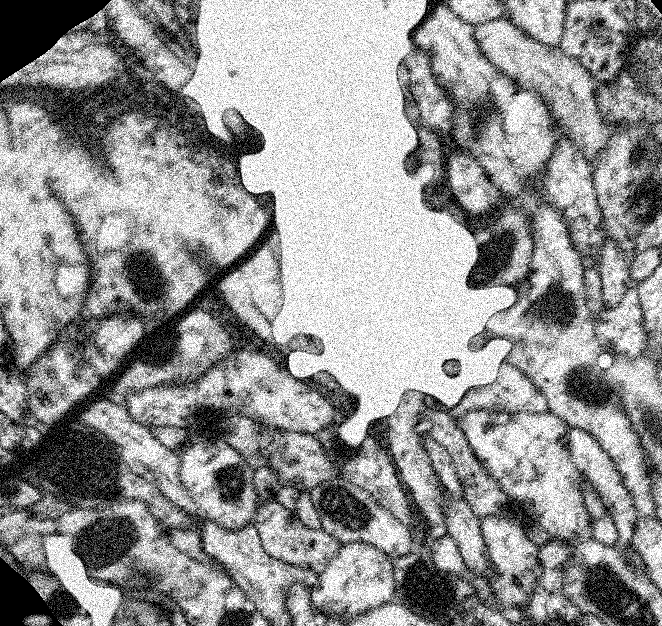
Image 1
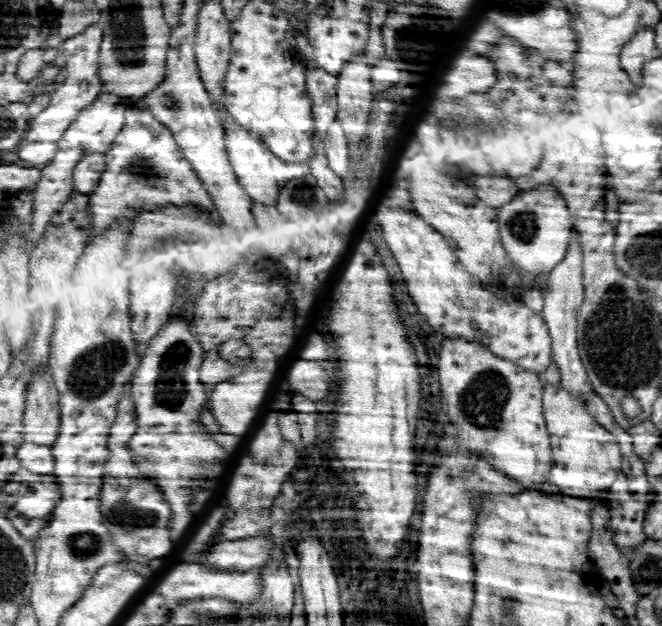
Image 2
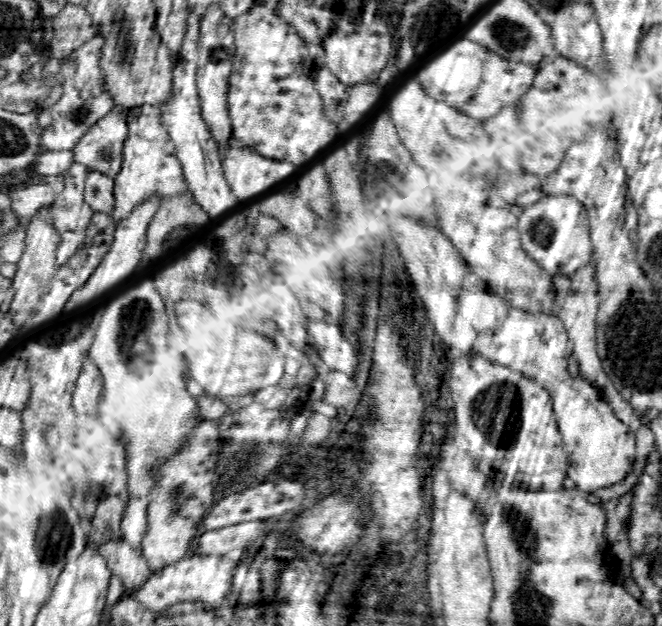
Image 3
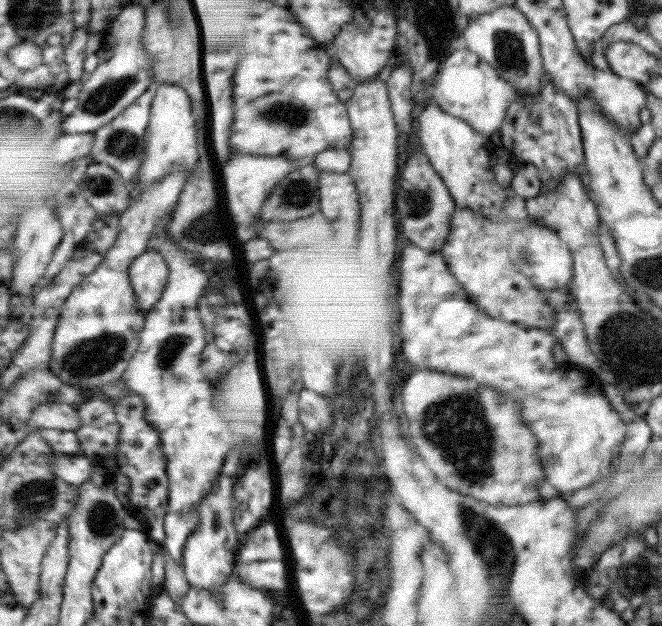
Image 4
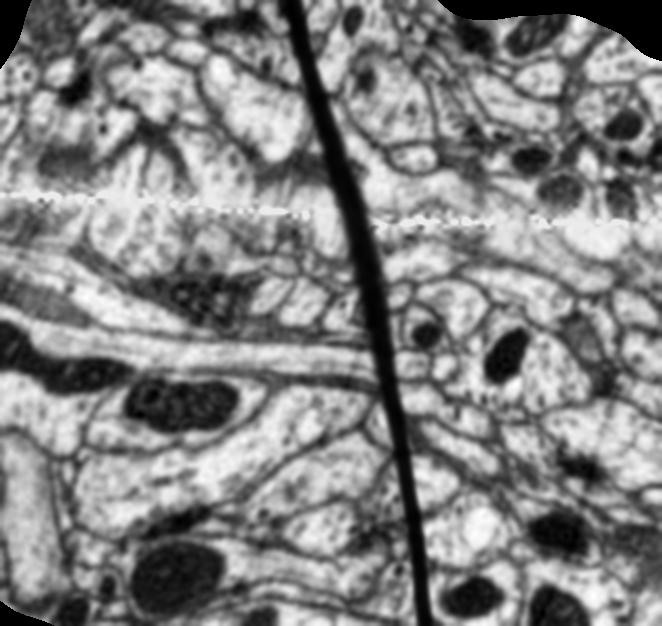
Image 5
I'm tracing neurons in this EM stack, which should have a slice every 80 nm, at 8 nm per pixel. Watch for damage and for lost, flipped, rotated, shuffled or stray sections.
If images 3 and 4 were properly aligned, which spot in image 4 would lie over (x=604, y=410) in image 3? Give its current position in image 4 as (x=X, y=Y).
(x=596, y=401)

